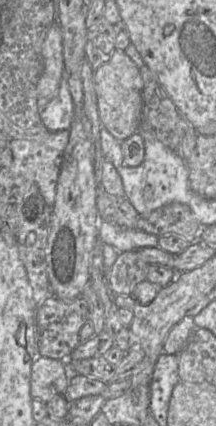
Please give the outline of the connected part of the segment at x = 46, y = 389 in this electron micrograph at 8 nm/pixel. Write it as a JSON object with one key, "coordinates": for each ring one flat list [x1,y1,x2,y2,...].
{"coordinates":[[39,356,31,368,30,394,45,403,63,394,70,379,69,367,62,360]]}

